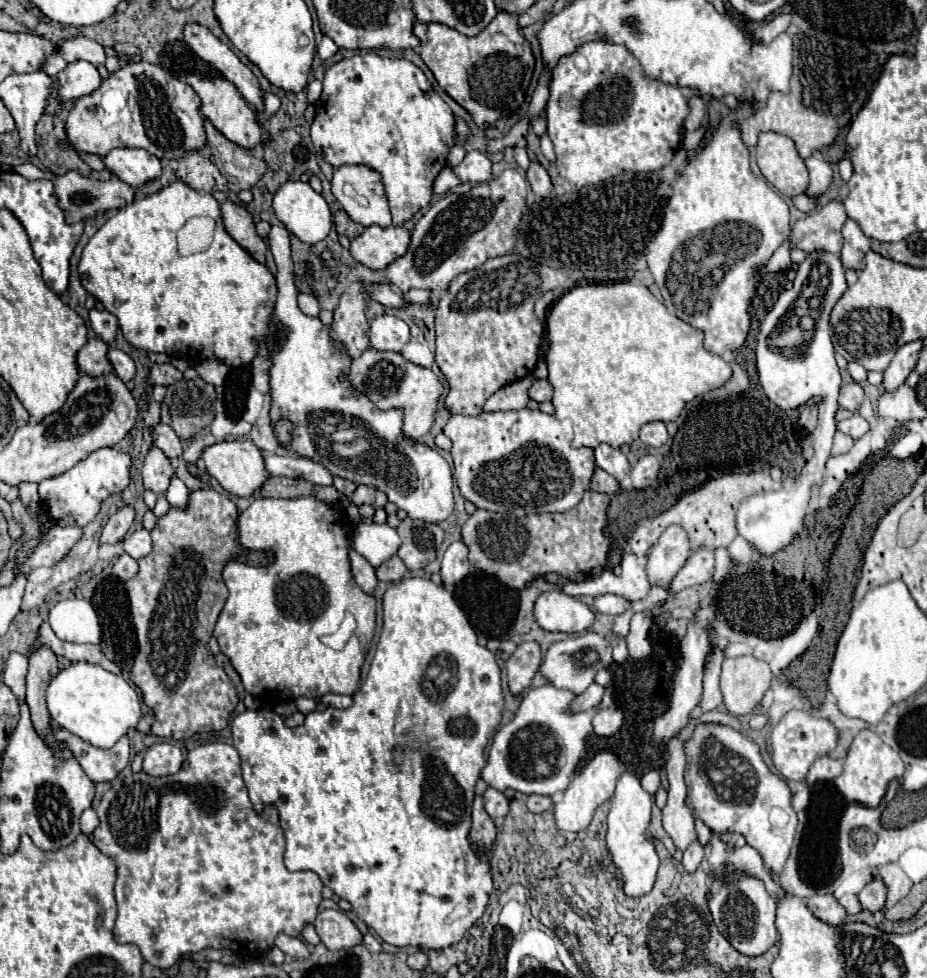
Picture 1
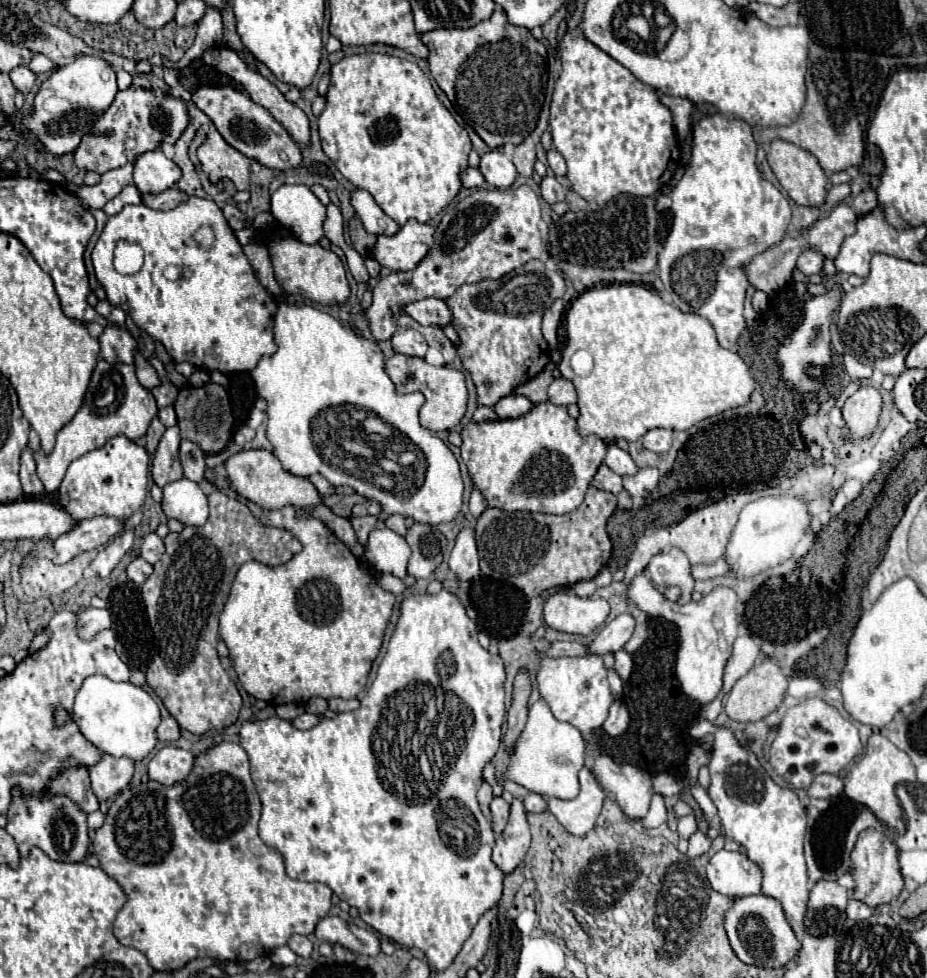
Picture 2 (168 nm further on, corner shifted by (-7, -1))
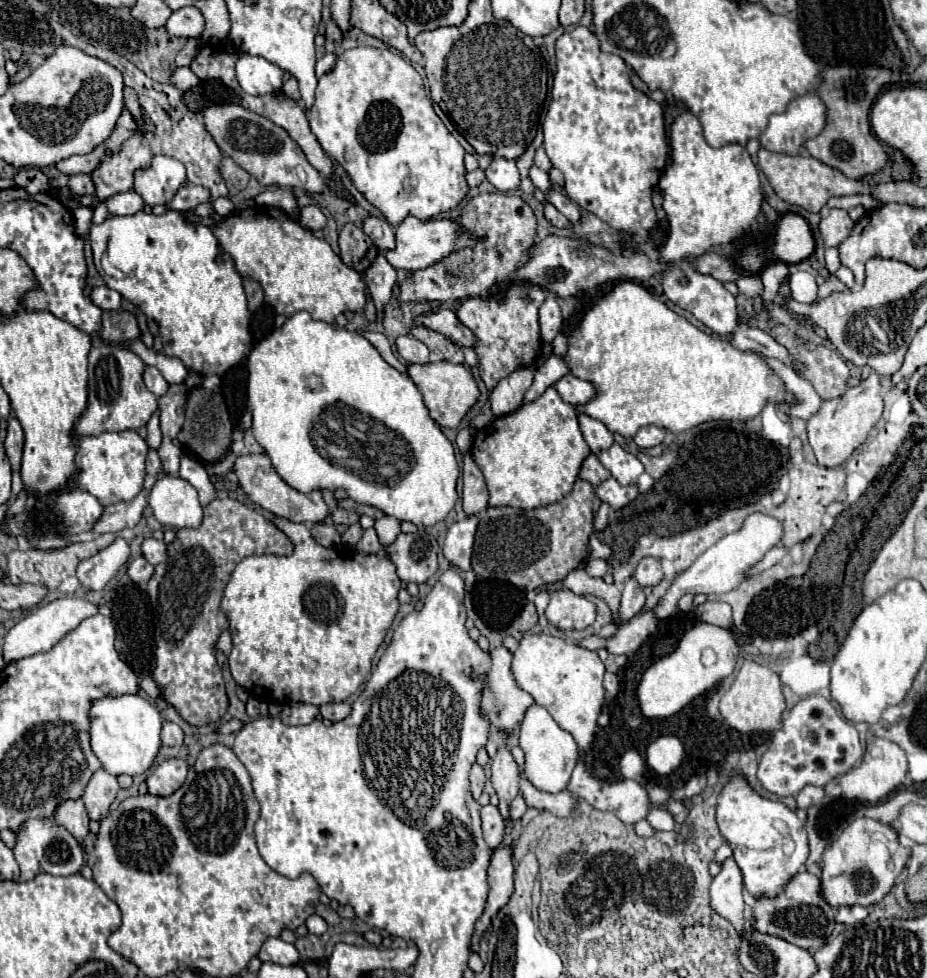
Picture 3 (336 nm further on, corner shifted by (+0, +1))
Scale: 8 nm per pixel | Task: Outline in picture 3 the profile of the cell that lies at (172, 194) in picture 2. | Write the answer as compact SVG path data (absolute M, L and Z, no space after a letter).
M184 185L176 191L176 195L172 197L172 201L168 203L168 207L176 209L176 211L190 211L194 207L198 207L200 203L206 203L210 199L208 189L198 187L198 185Z

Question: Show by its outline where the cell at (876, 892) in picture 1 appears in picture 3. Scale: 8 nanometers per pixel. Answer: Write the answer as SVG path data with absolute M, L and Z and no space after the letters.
M862 817L852 821L844 833L824 851L822 859L822 895L832 907L862 905L870 907L884 899L894 887L910 851L898 841L898 833L880 821Z

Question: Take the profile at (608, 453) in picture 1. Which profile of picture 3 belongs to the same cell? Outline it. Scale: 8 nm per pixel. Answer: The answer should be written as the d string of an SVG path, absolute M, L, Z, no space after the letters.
M614 443L610 449L602 451L598 455L598 459L612 473L612 477L622 485L636 483L638 475L644 471L644 465L632 453L624 451L618 443Z

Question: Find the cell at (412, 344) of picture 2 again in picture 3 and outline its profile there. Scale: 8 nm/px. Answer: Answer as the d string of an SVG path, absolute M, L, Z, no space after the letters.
M410 335L398 337L396 349L406 363L428 363L428 347Z

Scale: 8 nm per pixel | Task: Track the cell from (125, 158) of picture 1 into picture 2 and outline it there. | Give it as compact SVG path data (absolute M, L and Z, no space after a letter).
M147 151L135 161L133 183L143 195L161 193L165 189L171 189L181 179L181 175L183 171L179 165L167 159L161 151Z

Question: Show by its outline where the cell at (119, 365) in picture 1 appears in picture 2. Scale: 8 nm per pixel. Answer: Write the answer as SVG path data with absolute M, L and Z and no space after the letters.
M137 355L135 357L135 367L137 367L137 379L145 389L155 389L155 387L161 385L161 379L159 379L157 371L151 367L151 363L145 357Z

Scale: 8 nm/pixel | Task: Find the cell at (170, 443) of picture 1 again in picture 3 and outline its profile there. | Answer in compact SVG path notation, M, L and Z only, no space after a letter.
M186 451L180 457L180 477L190 481L196 487L202 505L208 505L214 499L214 485L212 485L210 477L208 477L204 465L200 463L200 459L192 457Z

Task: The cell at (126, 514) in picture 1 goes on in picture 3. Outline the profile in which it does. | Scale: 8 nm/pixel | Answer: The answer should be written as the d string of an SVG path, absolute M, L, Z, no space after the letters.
M118 537L112 545L98 551L92 559L80 561L76 575L86 589L100 591L116 575L116 571L126 563L128 555L130 555L128 543L122 537Z

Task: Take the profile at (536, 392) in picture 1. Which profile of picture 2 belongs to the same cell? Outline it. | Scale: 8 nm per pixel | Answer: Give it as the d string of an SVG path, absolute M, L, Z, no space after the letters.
M555 379L551 385L549 385L549 401L555 403L555 405L571 405L571 403L577 403L577 393L575 393L575 387L571 381L567 379Z

